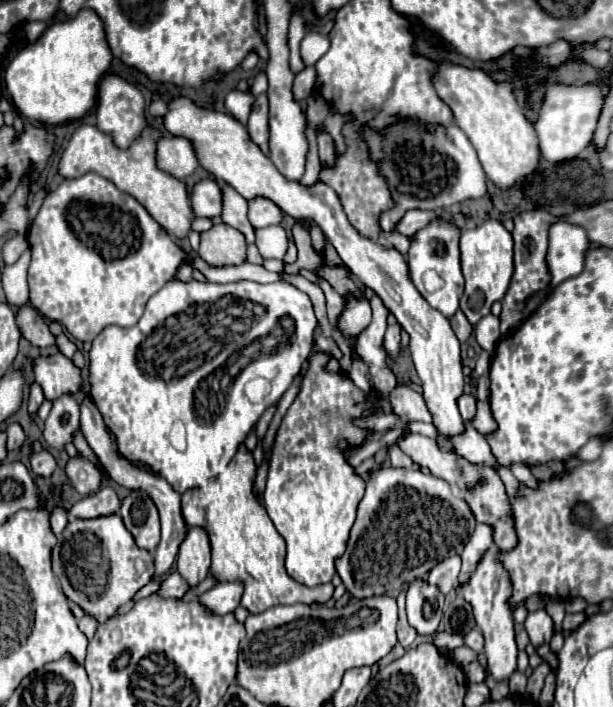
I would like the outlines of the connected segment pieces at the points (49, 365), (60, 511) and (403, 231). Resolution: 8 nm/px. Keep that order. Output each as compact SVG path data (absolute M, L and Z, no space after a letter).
M62 353L38 357L34 361L34 373L36 383L44 389L48 401L56 401L62 393L74 395L82 391L82 371Z
M59 503L54 504L50 516L50 526L57 537L62 537L62 532L67 525L67 515L63 506Z
M418 209L408 211L408 213L402 217L402 221L396 225L396 231L398 231L400 235L404 235L404 237L410 237L410 235L414 235L418 229L426 227L434 217L436 217L434 211L418 211Z

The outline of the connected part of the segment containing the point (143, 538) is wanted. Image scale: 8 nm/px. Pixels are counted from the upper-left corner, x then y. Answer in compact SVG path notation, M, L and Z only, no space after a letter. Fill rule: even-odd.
M138 489L130 491L122 499L120 517L126 529L136 539L136 545L148 551L154 551L160 541L160 519L158 509L150 497Z

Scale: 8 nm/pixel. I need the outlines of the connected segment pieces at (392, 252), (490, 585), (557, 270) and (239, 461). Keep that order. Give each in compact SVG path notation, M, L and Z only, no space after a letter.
M178 97L168 103L170 111L164 117L164 129L172 135L180 135L192 141L200 165L210 171L216 179L234 187L246 201L254 197L264 197L274 201L286 215L294 217L298 223L310 225L316 223L330 245L336 249L342 263L352 271L354 279L370 287L384 303L384 307L398 319L402 329L410 335L410 351L422 379L422 395L426 405L434 417L434 425L440 433L440 447L452 449L446 437L464 431L464 421L458 413L456 399L464 391L464 375L462 375L462 359L460 359L460 341L456 339L450 321L436 309L428 305L428 301L418 293L416 285L410 277L410 267L406 265L406 257L392 245L380 245L370 237L362 237L348 221L342 203L332 187L322 181L306 187L298 181L290 181L278 173L276 165L268 155L260 151L256 143L248 137L244 125L228 113L198 109L190 99Z
M492 545L484 557L478 561L476 571L472 577L460 587L462 597L466 603L472 605L472 613L476 619L476 625L482 629L484 635L484 653L488 659L488 669L496 681L508 679L516 671L516 631L514 631L514 619L512 619L512 605L510 605L510 573L506 573L502 565L502 553L496 545Z
M558 219L548 229L546 263L550 269L550 287L554 289L564 279L576 277L584 269L584 253L590 247L588 235L580 225Z
M242 443L238 447L238 453L234 455L234 469L226 469L218 477L210 477L210 481L198 485L198 489L188 489L182 495L182 515L186 525L200 525L210 535L210 571L214 573L214 577L218 577L218 581L242 581L246 589L240 605L244 605L252 613L262 613L274 605L308 605L312 601L328 601L332 597L334 585L324 583L308 589L288 577L284 569L284 537L274 529L270 517L266 517L266 507L258 501L258 495L254 493L254 481L256 463L252 451L248 451Z

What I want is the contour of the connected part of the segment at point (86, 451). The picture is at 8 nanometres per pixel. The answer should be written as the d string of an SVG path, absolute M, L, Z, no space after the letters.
M81 430L76 432L76 435L74 435L74 441L73 444L77 448L79 452L82 453L82 455L87 458L94 466L99 470L105 470L101 462L99 461L98 457L95 455L95 453L92 451L92 449L89 447L84 435L82 434Z

